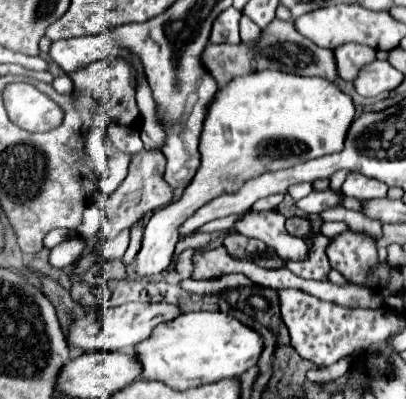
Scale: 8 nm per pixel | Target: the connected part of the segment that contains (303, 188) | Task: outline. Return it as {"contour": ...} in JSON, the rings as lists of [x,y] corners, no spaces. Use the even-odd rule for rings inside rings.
{"contour":[[[304,182],[304,184],[294,184],[294,186],[288,188],[288,194],[292,196],[294,202],[298,202],[298,200],[304,198],[304,196],[308,196],[310,192],[312,192],[312,184],[308,184],[308,182]]]}

